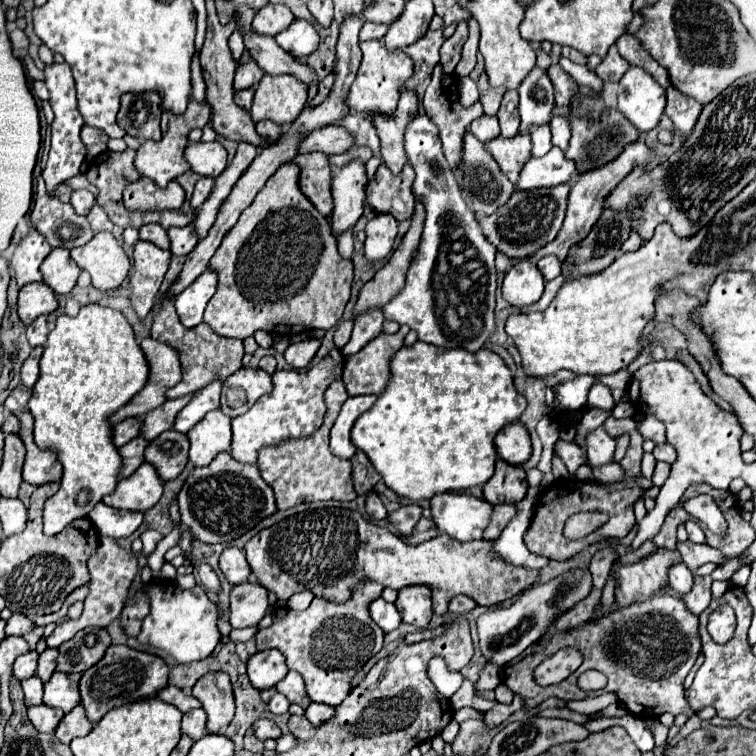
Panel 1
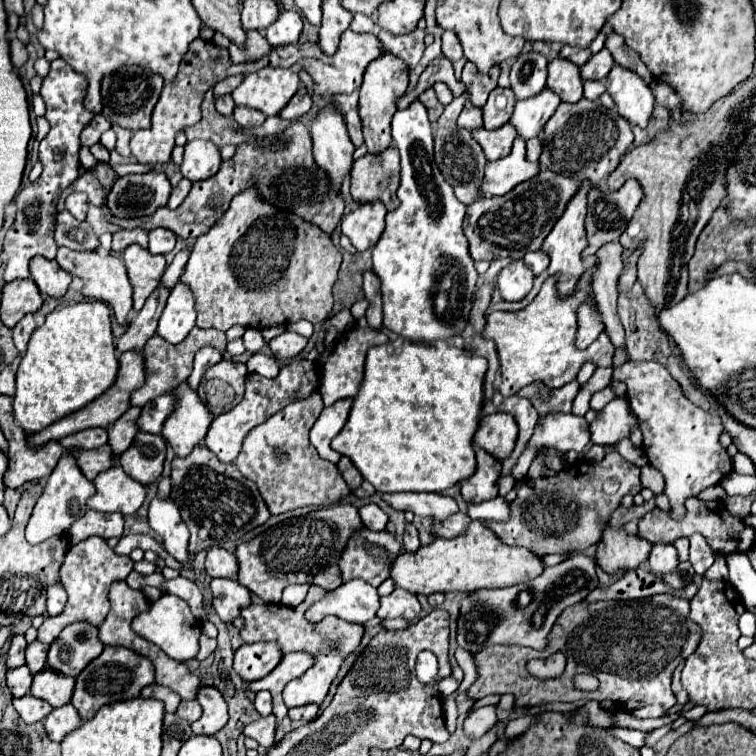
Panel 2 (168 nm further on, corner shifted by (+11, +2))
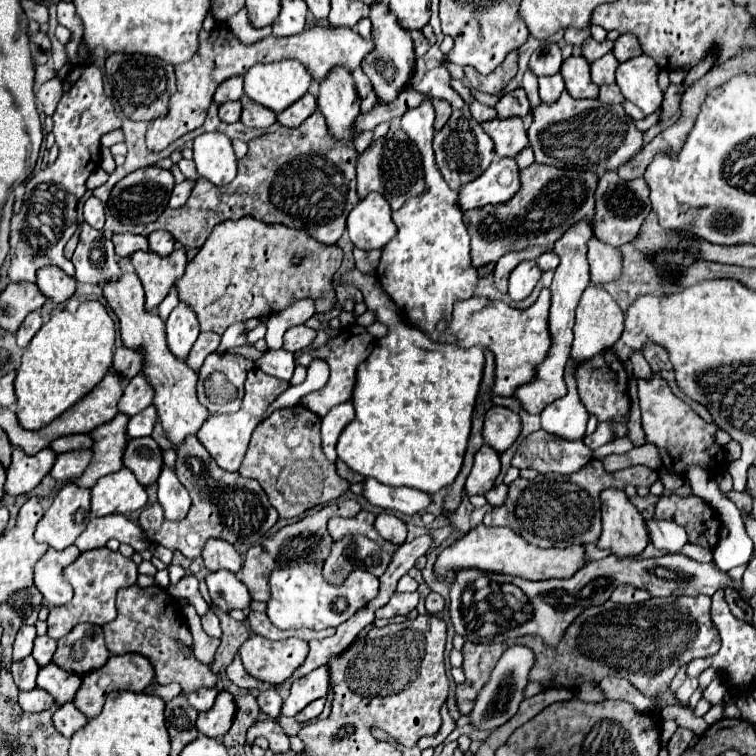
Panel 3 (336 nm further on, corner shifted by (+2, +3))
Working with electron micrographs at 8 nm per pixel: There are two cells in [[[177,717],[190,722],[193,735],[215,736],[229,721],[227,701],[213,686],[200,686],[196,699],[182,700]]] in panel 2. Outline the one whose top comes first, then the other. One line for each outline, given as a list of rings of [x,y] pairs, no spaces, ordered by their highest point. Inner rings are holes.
[[[200,686],[197,702],[201,705],[202,715],[190,723],[193,735],[215,736],[229,721],[227,701],[213,686]]]
[[[196,699],[182,700],[182,702],[179,703],[179,706],[176,710],[176,714],[177,717],[184,718],[186,721],[193,723],[197,721],[202,715],[202,708]]]

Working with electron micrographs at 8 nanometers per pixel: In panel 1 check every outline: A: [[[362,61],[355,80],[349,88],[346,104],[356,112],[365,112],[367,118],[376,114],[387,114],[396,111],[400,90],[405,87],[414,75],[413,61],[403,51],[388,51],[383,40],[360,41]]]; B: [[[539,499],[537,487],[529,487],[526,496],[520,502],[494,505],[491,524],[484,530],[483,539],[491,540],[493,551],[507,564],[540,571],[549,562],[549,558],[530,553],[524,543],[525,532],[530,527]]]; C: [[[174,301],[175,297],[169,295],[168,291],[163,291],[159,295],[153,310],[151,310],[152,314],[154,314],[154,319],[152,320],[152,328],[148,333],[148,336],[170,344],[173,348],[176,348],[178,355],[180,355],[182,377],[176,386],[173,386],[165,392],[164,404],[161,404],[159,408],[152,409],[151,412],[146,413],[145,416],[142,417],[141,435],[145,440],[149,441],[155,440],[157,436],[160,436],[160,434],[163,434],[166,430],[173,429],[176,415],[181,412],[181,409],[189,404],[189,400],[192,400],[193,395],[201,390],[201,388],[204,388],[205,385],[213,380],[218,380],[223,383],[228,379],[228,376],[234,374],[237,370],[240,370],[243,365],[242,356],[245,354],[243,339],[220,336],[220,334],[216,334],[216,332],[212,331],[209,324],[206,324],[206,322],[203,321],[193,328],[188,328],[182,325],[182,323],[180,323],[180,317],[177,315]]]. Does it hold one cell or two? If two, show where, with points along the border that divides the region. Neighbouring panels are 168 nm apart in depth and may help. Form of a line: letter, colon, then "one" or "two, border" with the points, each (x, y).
A: one
B: two, border (517, 503), (518, 511), (491, 541)
C: two, border (192, 395), (186, 394), (165, 399)

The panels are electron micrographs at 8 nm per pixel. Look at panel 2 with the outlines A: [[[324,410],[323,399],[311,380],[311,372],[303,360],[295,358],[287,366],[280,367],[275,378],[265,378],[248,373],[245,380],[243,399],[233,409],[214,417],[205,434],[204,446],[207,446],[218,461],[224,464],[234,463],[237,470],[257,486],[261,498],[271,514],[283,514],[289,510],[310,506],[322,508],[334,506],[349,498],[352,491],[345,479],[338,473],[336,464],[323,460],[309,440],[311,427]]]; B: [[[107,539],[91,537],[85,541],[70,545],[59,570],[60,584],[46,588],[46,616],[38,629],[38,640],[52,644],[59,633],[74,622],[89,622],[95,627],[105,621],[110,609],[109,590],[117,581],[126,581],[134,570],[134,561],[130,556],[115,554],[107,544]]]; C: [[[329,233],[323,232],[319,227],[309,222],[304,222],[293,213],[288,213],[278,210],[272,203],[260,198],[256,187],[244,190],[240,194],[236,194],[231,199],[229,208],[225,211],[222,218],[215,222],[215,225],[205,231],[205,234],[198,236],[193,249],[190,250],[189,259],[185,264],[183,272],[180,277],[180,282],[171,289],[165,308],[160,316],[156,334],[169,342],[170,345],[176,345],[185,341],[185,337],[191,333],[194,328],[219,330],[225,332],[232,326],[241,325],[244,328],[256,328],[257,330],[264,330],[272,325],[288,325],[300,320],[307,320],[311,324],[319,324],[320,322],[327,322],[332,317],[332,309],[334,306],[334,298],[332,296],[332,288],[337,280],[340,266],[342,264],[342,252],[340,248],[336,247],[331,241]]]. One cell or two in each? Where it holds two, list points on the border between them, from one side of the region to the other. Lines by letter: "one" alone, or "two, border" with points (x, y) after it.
A: two, border (316, 390), (304, 398), (290, 401), (255, 425), (244, 437), (234, 462)
B: two, border (60, 584), (67, 597), (64, 606), (57, 615), (46, 615)
C: two, border (180, 281), (192, 293), (196, 326)

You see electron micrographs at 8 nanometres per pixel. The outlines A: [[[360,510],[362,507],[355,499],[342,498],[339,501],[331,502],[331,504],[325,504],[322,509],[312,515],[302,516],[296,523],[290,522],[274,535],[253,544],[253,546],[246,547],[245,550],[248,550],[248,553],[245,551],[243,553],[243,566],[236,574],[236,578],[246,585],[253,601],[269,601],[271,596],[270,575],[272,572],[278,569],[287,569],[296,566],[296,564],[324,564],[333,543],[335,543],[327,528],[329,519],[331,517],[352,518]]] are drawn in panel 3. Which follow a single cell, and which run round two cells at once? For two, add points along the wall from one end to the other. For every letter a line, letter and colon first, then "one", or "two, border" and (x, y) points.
A: one

